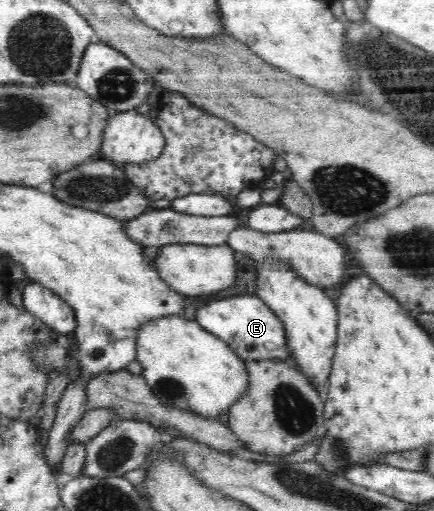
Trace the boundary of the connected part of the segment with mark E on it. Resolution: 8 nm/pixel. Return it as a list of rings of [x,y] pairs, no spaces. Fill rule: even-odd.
[[[244,294],[205,302],[195,312],[195,320],[208,332],[221,338],[244,361],[290,359],[285,326],[278,315],[257,295]]]

